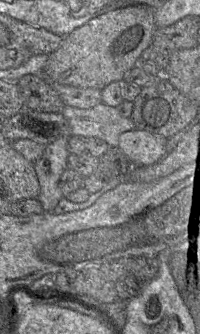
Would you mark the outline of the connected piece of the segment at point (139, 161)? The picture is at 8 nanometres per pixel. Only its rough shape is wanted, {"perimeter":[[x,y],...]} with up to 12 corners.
{"perimeter":[[142,129],[123,132],[118,149],[134,166],[151,166],[168,139]]}

